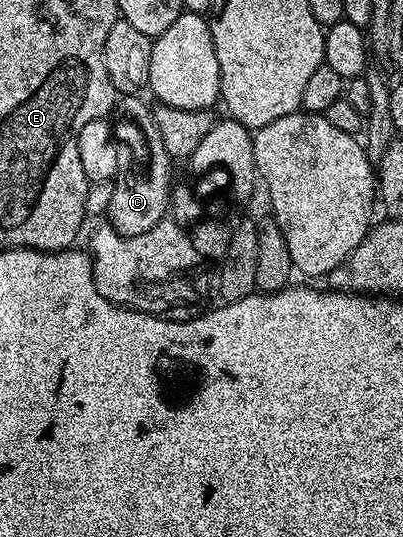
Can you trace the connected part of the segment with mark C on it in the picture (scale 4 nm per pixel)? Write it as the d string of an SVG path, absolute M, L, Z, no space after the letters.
M148 108L138 111L137 125L141 128L142 135L149 140L145 145L146 151L149 152L145 173L132 173L128 167L122 168L112 186L113 194L109 197L108 224L112 225L116 233L122 233L125 237L143 235L151 231L151 227L166 220L167 210L171 205L171 182L174 180L173 173L169 170L169 164L171 164L169 152L167 147L163 147L163 139L153 125L153 114Z

